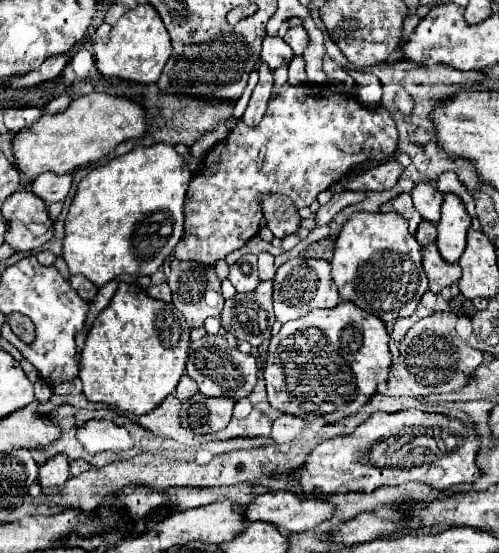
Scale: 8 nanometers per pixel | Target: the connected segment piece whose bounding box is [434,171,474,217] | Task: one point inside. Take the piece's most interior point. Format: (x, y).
(447, 182)

